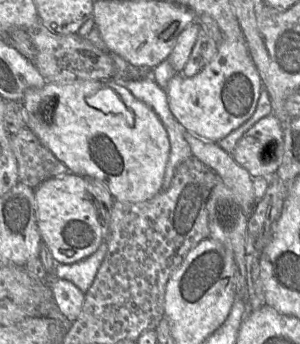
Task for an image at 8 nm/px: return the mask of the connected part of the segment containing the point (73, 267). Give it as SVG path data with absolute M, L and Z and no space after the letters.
M103 241L95 252L81 261L71 264L57 263L55 270L57 278L71 281L86 293L96 277L107 249L107 242Z

